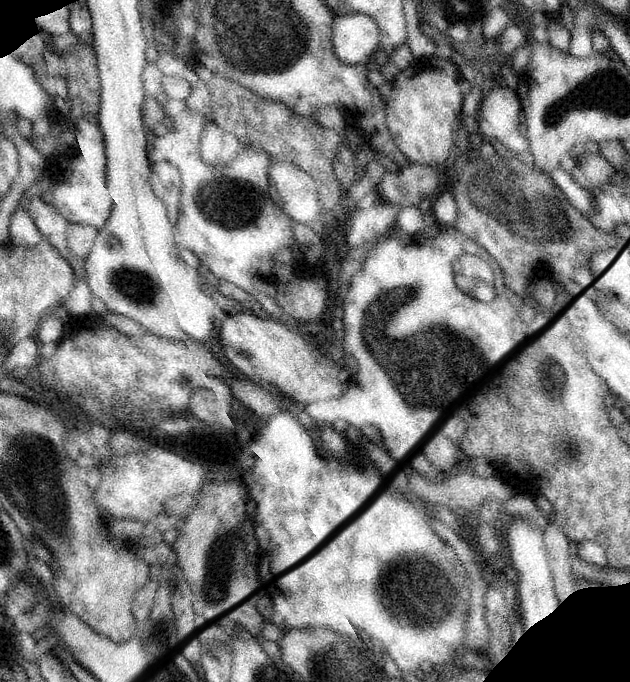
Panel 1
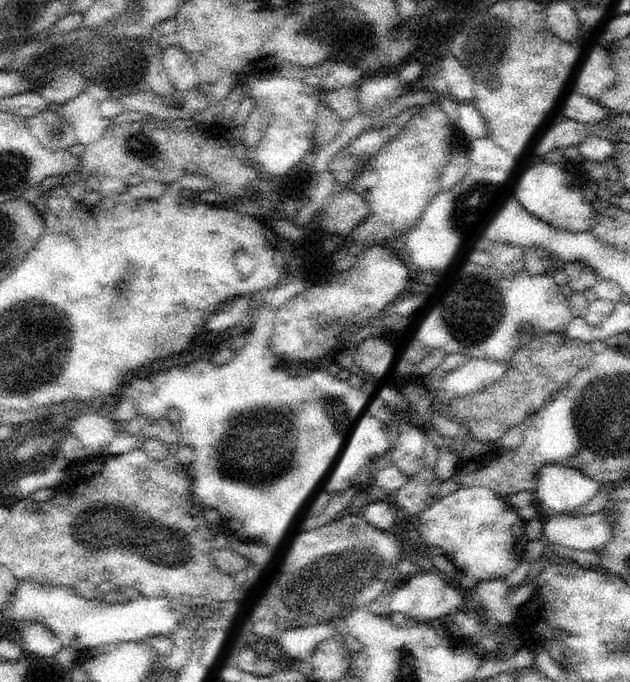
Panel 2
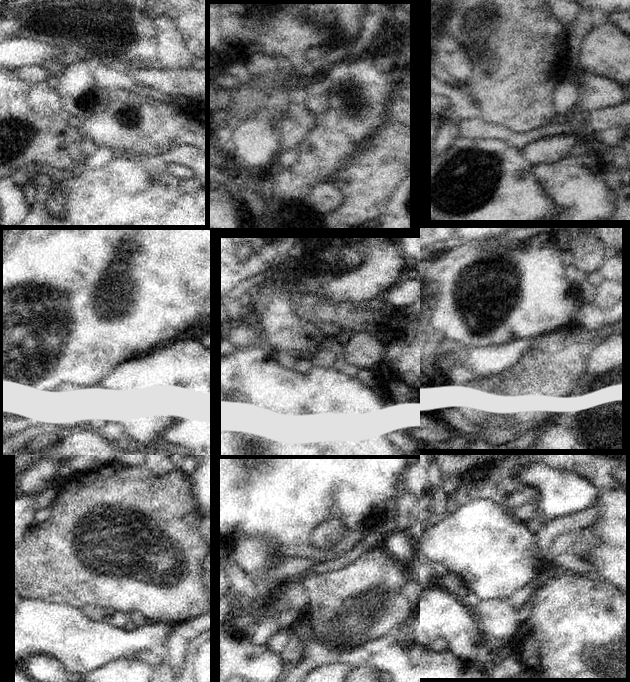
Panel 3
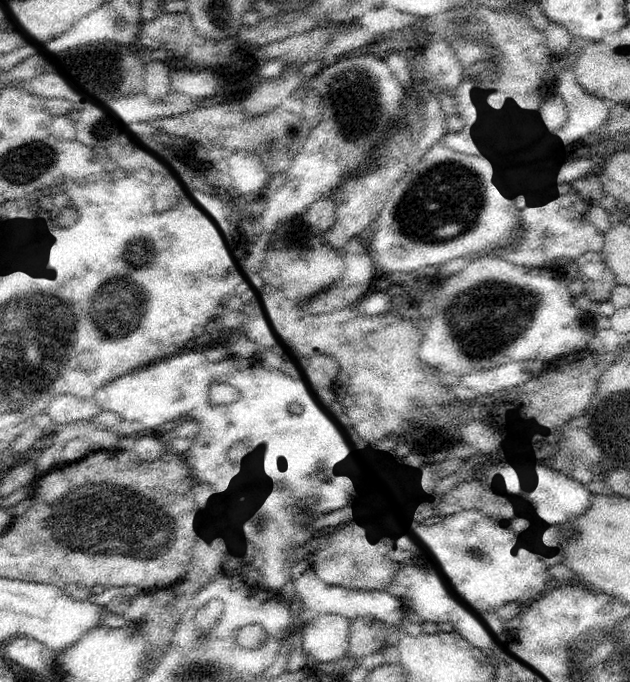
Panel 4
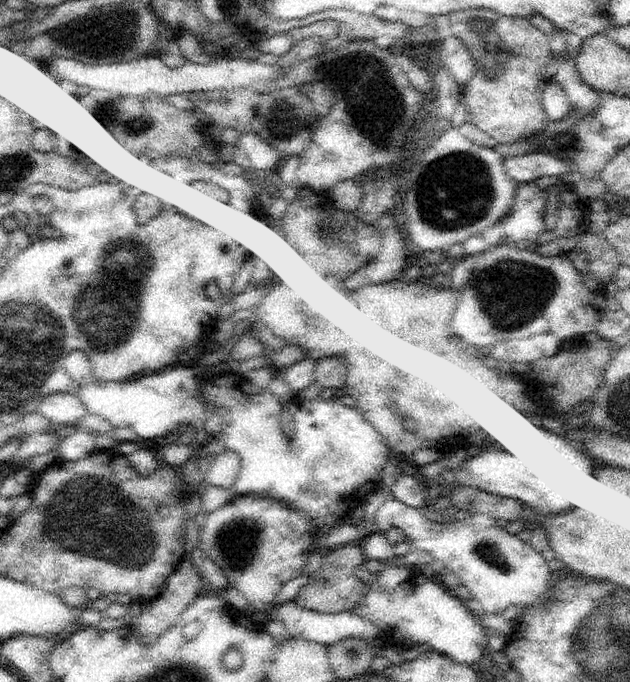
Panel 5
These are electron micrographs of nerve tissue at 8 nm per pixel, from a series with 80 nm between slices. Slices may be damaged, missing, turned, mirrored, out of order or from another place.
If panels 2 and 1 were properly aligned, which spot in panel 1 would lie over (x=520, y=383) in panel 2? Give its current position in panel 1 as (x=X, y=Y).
(x=272, y=131)

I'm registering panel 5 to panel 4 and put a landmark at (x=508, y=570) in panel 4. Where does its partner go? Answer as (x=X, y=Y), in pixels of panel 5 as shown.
(x=512, y=565)

